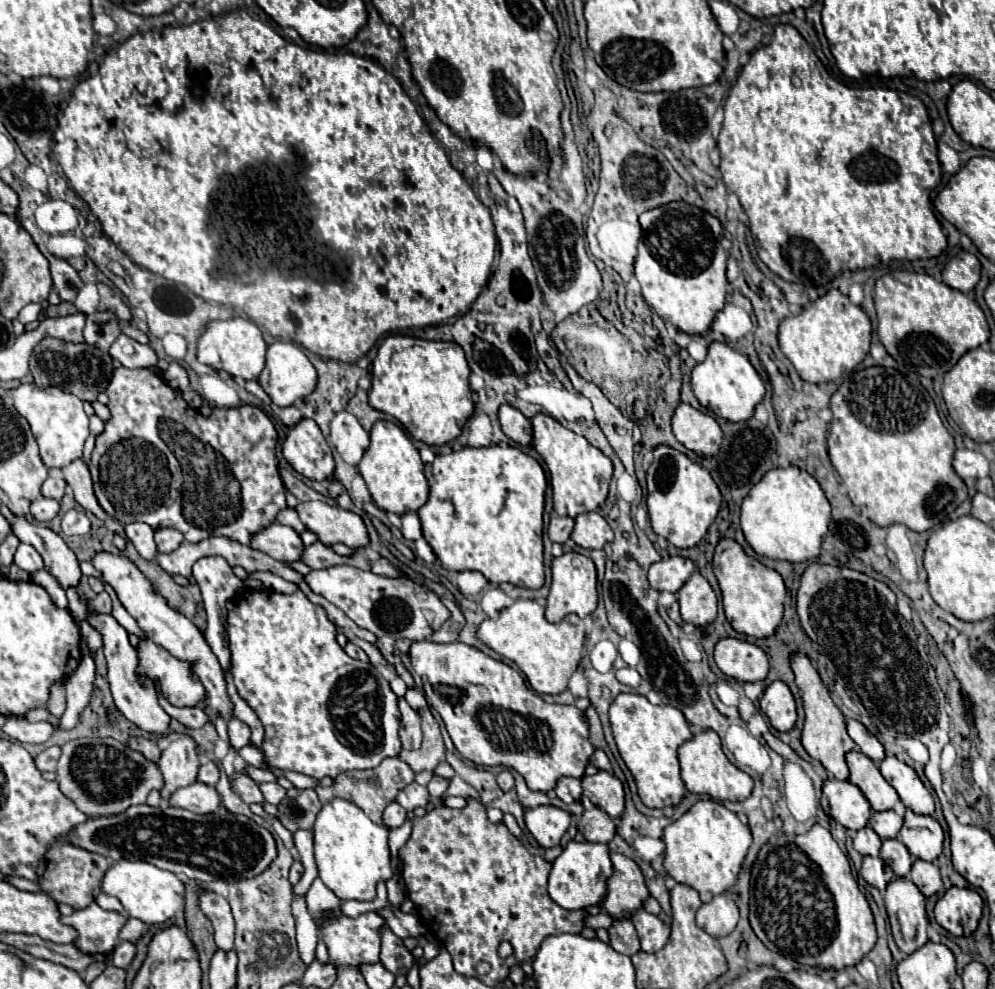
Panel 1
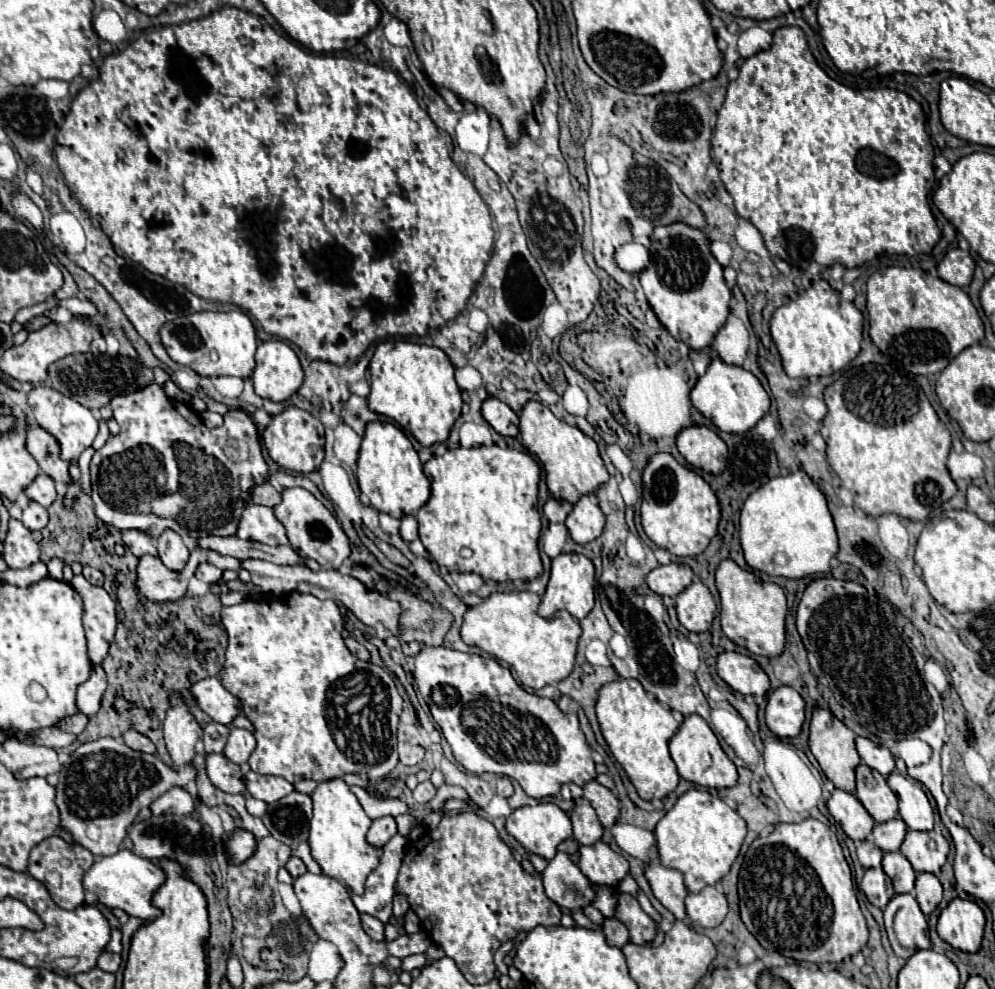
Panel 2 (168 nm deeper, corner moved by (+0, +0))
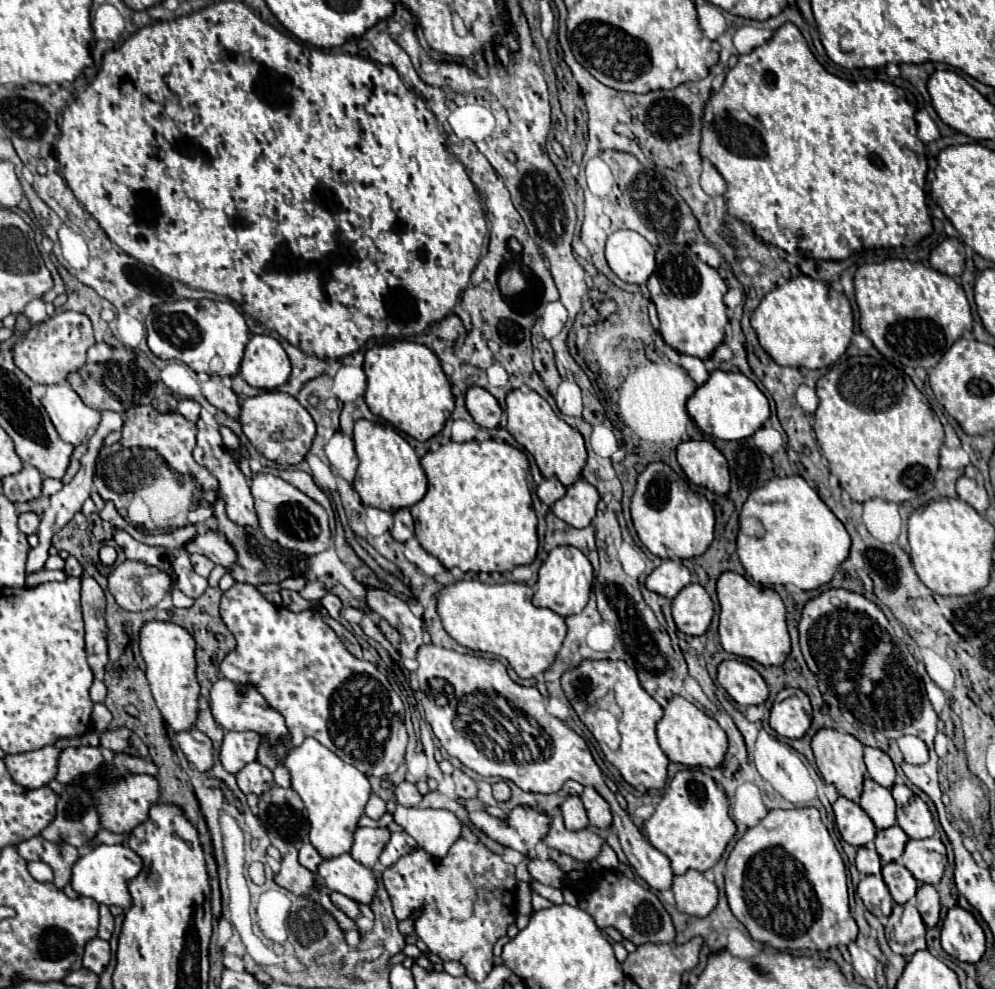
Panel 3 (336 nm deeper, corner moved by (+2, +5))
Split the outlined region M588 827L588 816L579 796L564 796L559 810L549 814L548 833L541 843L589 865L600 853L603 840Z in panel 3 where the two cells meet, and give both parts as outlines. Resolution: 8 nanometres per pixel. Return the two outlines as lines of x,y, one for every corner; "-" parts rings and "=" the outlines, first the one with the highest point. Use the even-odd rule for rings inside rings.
564,796
559,812
569,831
580,831
589,827
588,816
579,796
=
554,810
552,814
549,814
548,833
541,838
541,843
549,849
560,851
587,865
600,853
602,842
603,840
588,828
569,831
564,825
559,810

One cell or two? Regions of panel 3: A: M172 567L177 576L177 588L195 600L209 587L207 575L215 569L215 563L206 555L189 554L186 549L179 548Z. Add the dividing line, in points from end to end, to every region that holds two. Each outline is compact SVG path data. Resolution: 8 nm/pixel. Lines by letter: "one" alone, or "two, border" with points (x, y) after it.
A: two, border (189, 554), (188, 558), (193, 569), (197, 573), (206, 575)

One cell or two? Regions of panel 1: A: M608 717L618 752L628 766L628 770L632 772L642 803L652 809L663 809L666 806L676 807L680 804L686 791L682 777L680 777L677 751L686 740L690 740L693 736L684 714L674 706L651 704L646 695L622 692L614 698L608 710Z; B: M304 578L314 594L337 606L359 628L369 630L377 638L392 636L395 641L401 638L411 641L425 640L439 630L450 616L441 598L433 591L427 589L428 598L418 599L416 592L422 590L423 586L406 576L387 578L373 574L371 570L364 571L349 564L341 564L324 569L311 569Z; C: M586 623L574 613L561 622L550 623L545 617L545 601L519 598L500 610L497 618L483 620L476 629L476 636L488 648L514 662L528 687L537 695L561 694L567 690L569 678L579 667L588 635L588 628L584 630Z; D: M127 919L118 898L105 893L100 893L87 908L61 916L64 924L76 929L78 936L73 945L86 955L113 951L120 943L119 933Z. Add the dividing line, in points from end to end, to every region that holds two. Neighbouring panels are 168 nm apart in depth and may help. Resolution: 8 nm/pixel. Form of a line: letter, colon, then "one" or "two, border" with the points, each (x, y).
A: one
B: one
C: one
D: two, border (95, 903), (103, 909), (124, 913)

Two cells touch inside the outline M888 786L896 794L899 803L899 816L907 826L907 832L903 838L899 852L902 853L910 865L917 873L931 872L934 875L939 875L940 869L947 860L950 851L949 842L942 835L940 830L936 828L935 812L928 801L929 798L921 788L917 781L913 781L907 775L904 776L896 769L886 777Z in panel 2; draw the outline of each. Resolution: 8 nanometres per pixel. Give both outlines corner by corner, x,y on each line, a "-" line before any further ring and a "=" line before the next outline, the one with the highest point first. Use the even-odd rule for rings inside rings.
896,769
886,777
888,786
896,794
899,816
907,829
930,831
936,828
935,812
929,798
917,781
904,776
=
933,828
930,831
907,829
899,852
908,858
910,865
917,873
931,872
938,876
950,851
948,843
938,828

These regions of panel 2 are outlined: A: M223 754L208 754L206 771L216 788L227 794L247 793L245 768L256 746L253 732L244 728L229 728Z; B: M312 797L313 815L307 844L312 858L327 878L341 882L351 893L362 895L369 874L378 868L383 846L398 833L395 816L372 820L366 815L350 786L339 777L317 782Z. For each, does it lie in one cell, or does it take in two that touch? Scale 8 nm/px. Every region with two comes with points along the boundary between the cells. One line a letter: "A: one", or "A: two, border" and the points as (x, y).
A: two, border (222, 755), (225, 755), (244, 768)
B: two, border (373, 820), (367, 830), (366, 838), (372, 844), (382, 847)

